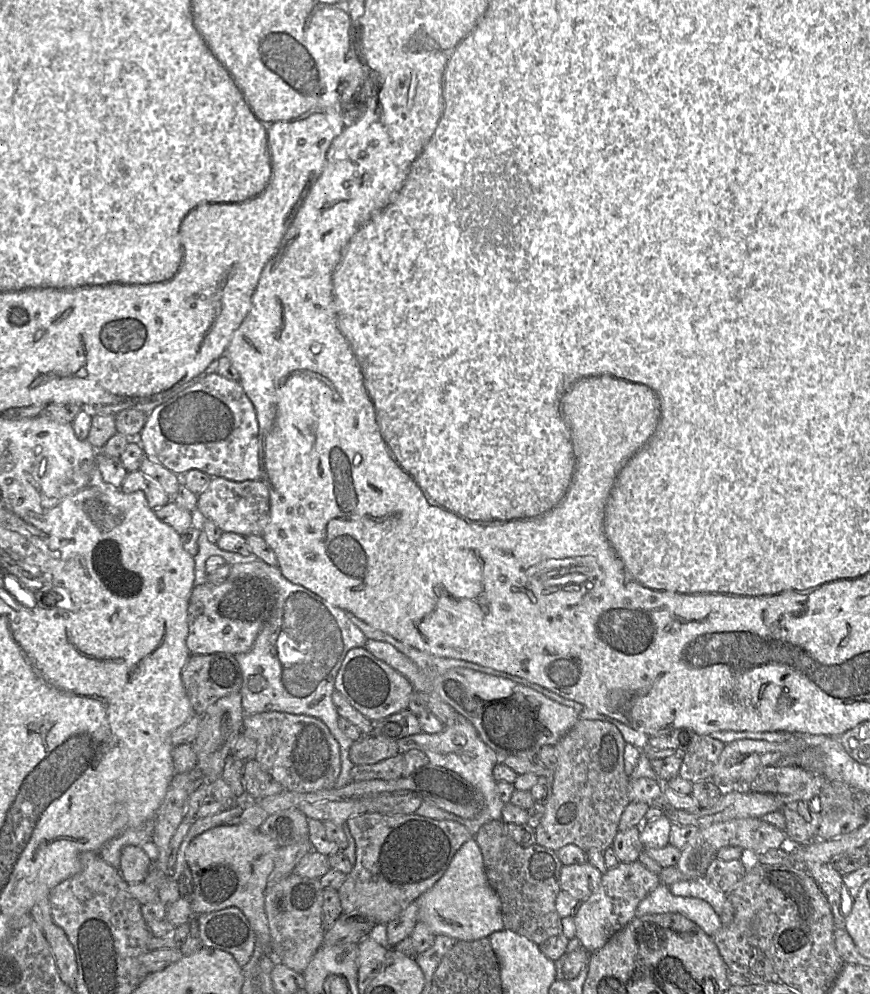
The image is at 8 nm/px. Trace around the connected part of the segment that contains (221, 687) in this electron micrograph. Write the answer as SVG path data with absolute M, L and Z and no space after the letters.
M231 653L190 655L181 671L181 679L194 712L202 715L217 700L240 692L243 675L238 661Z

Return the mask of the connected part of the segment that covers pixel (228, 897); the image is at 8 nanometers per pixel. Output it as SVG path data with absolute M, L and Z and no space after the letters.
M245 824L219 825L194 837L185 852L193 886L187 901L194 916L237 907L248 919L262 951L270 954L271 936L265 913L265 897L268 877L279 848L276 840Z

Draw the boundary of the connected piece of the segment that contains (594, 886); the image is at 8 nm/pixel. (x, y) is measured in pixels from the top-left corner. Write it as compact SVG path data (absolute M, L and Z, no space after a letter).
M590 862L563 865L560 888L579 902L588 899L599 887L602 873Z

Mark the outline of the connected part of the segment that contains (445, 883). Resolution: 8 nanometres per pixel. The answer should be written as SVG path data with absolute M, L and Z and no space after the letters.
M475 839L460 847L443 876L414 902L418 905L419 922L427 924L435 935L472 941L504 929L502 903L487 879L482 852Z

